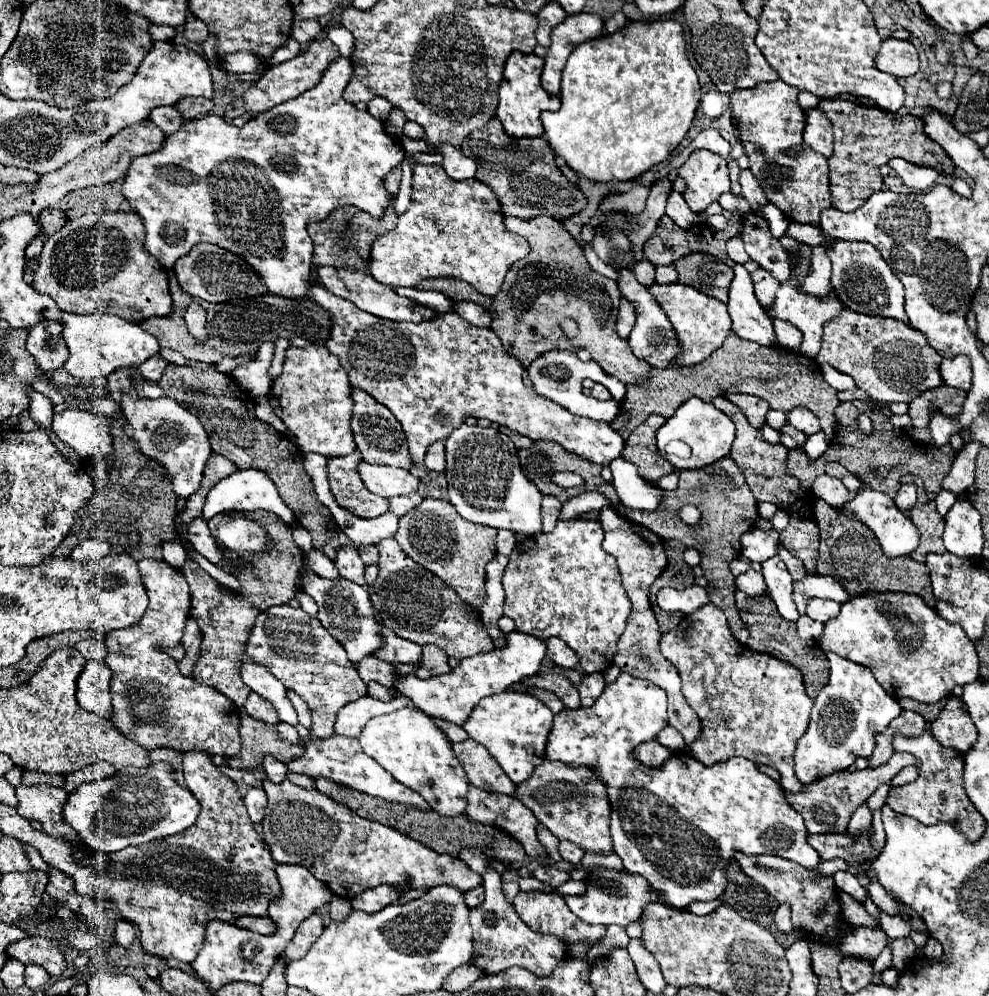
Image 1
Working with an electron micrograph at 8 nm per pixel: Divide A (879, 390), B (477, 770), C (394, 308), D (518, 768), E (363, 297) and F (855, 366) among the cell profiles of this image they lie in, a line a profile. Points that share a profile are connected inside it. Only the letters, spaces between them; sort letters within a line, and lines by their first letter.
A F
B
C E
D

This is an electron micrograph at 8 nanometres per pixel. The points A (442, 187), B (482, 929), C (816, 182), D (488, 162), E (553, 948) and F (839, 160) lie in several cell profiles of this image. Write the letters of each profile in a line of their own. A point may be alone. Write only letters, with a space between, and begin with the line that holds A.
A
B E
C
D
F

